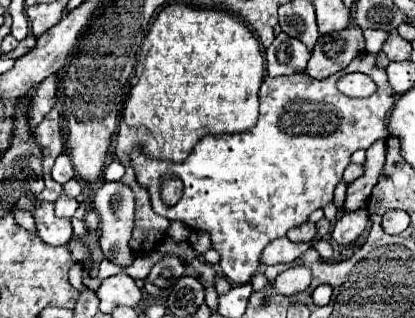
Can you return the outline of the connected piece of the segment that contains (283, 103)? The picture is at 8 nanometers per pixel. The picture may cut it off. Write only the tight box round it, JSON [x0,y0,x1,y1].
[130,54,396,284]

